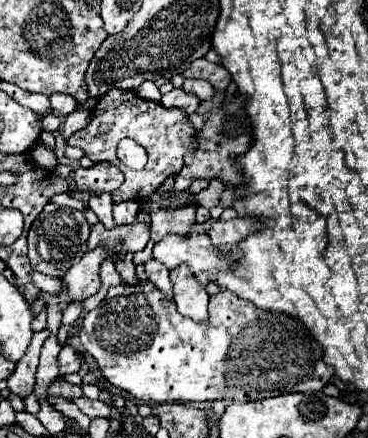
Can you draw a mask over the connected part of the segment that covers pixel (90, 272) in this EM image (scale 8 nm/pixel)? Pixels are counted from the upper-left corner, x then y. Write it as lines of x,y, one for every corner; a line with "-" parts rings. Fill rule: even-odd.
99,245
93,251
87,251
85,257
65,273
63,285
73,301
83,301
93,293
97,293
101,285
99,267
105,259
107,259
107,251
105,247

